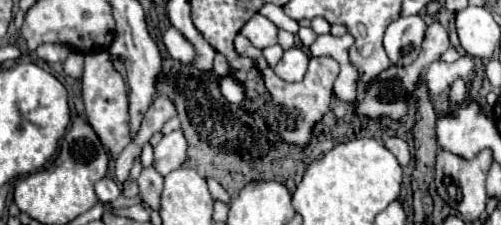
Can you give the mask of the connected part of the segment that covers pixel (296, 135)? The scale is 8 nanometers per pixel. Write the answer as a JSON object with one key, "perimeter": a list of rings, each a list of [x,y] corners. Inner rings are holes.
{"perimeter":[[[311,57],[309,69],[301,83],[287,83],[279,79],[271,67],[267,67],[263,71],[263,79],[265,79],[267,91],[271,93],[271,101],[265,105],[265,119],[271,125],[271,129],[279,131],[279,135],[287,143],[307,145],[311,139],[313,125],[329,111],[333,83],[337,75],[339,75],[339,63],[333,57]]]}

